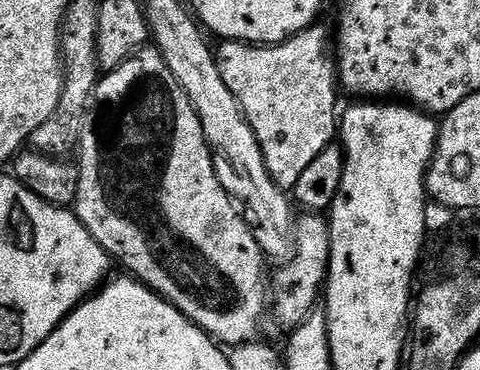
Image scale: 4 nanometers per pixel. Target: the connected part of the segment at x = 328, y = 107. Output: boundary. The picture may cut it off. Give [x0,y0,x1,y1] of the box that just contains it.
[215,25,339,189]

